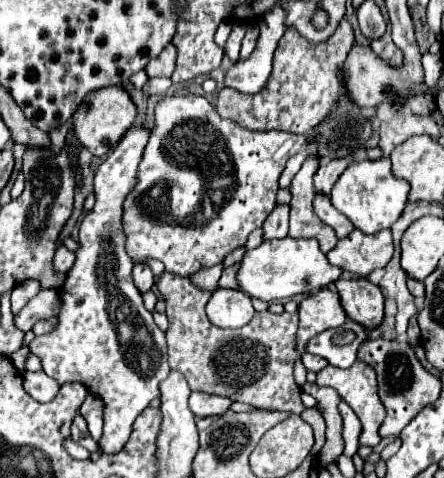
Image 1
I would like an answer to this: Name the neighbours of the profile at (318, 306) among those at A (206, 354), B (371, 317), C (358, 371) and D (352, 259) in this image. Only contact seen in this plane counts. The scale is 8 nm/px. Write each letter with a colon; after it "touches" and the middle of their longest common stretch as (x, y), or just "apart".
A: touches (295, 335)
B: touches (341, 304)
C: apart
D: apart

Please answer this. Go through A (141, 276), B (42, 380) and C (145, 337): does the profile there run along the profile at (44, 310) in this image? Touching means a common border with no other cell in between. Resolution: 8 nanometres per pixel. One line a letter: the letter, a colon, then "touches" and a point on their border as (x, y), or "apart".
A: apart
B: apart
C: touches (60, 303)

